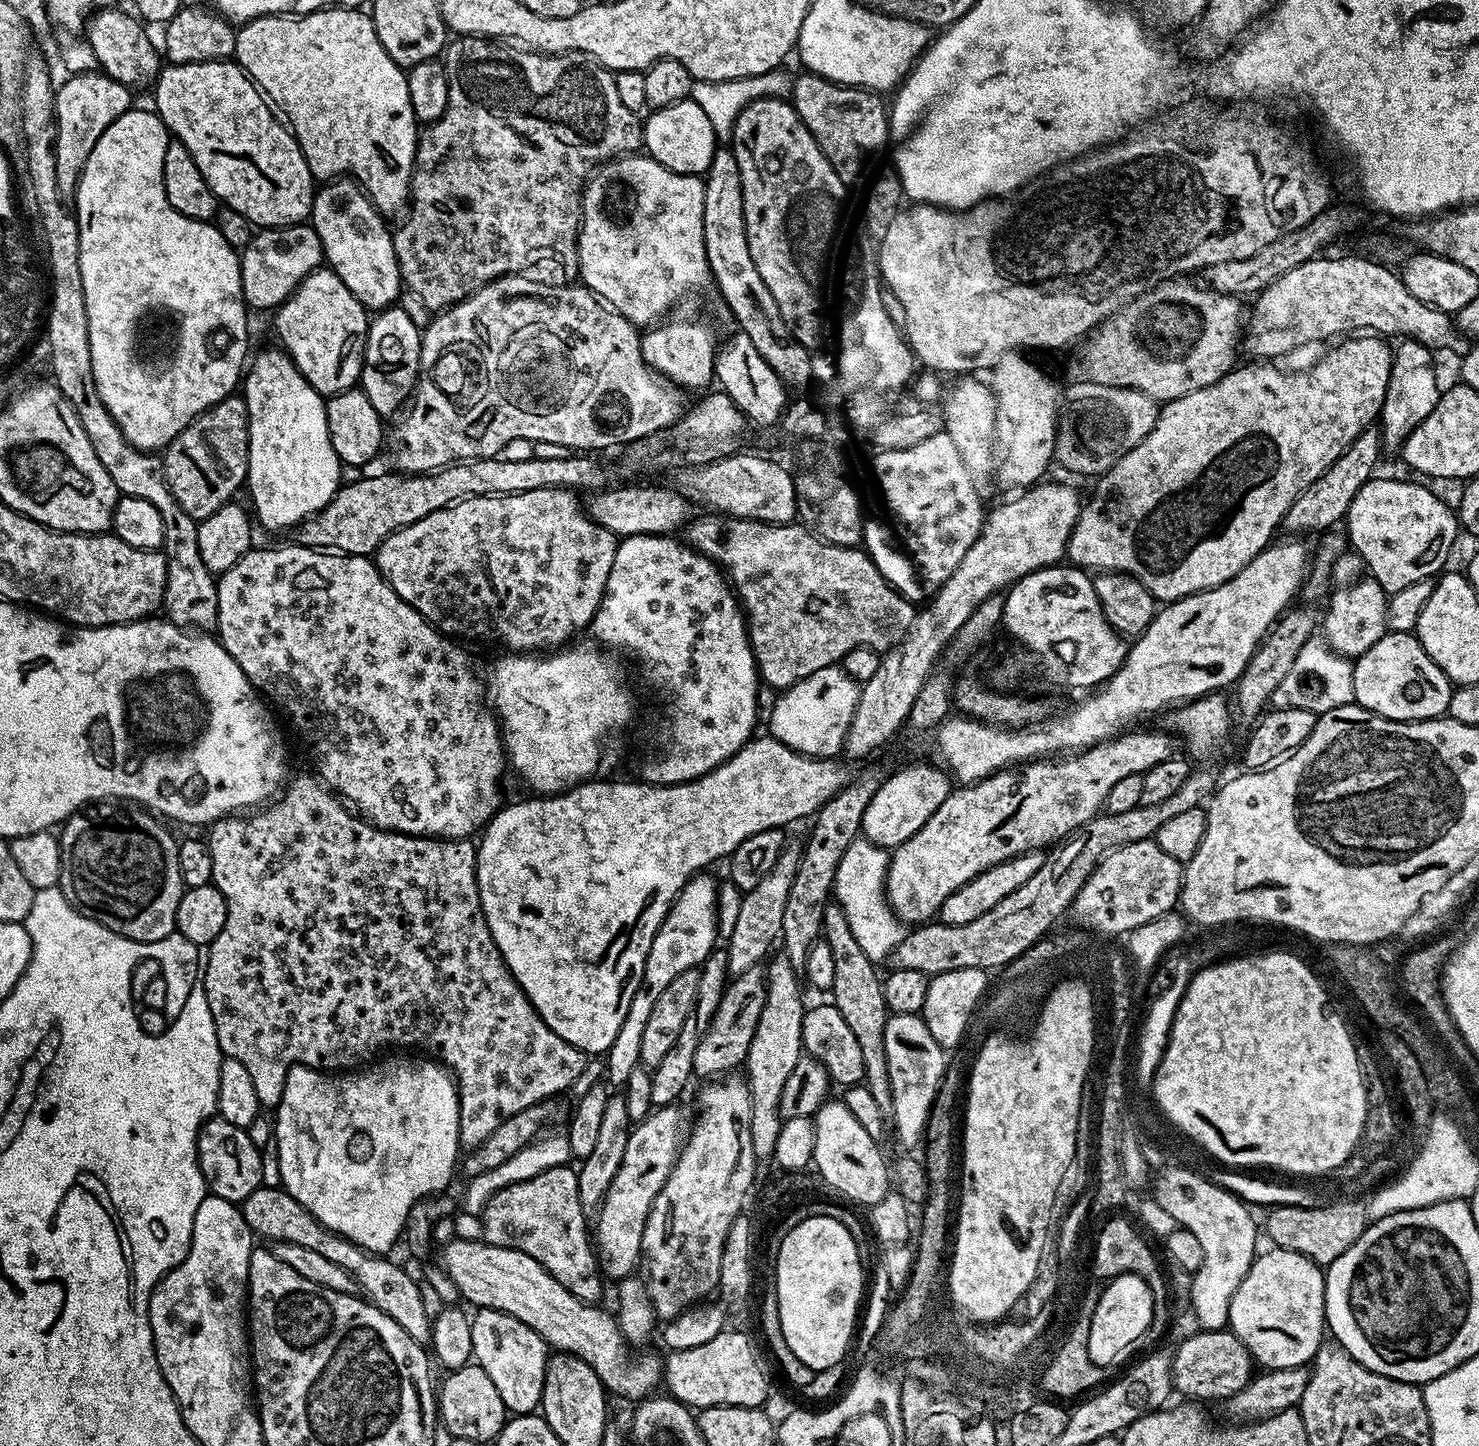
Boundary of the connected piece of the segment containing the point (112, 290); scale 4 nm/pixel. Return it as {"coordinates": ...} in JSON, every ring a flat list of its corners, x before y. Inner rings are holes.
{"coordinates":[[136,111,124,112,106,129,102,138,94,142,94,150,90,150,90,158,86,158,82,178,76,187,74,211,80,231,80,265,82,266,82,290,86,294,86,318,90,328,90,362,94,370,94,382,98,386,98,394,125,438,139,451,155,453,157,450,167,448,168,443,183,428,186,428,190,421,201,416,207,408,213,408,215,404,237,391,242,373,246,368,246,357,249,355,248,315,250,312,244,303,240,285,240,257,237,249,231,248,226,238,218,234,215,223,207,220,191,220,178,214,178,210,170,206,162,182,162,162,166,158,166,146,170,133,155,111]]}

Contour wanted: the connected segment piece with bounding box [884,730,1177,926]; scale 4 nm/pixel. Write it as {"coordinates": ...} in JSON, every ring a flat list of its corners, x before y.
{"coordinates":[[1167,731,1136,732,1121,734,1115,740,1105,740,1093,748,1065,755,1063,758,1041,758,1027,764,1013,766,996,772,976,784,965,784,949,791,946,802,934,810,934,814,914,834,891,849,888,862,888,877,884,891,888,893,888,905,896,917,905,925,919,926,931,921,939,913,942,902,954,894,966,882,970,882,987,868,993,868,1003,860,1012,860,1023,852,1043,849,1043,844,1055,845,1084,827,1093,816,1103,809,1106,794,1121,778,1130,778,1130,774,1143,776,1158,762,1173,759,1177,741]]}

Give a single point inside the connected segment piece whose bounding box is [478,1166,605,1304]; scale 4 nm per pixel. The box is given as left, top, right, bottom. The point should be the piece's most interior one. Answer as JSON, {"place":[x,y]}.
{"place":[542,1216]}

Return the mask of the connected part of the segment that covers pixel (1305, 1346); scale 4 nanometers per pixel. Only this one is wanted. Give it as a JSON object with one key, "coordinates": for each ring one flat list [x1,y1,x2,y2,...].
{"coordinates":[[1269,1247,1269,1252,1264,1252,1255,1257,1250,1266,1250,1270,1242,1278,1242,1282,1238,1286,1238,1290,1232,1295,1232,1299,1228,1301,1228,1323,1227,1327,1244,1343,1246,1350,1252,1355,1253,1361,1261,1369,1271,1370,1273,1368,1303,1368,1311,1365,1316,1359,1316,1351,1320,1349,1321,1344,1326,1340,1326,1321,1324,1319,1324,1273,1325,1269,1321,1265,1316,1264,1310,1258,1306,1258,1302,1254,1294,1254,1294,1250,1286,1250,1285,1248]]}

